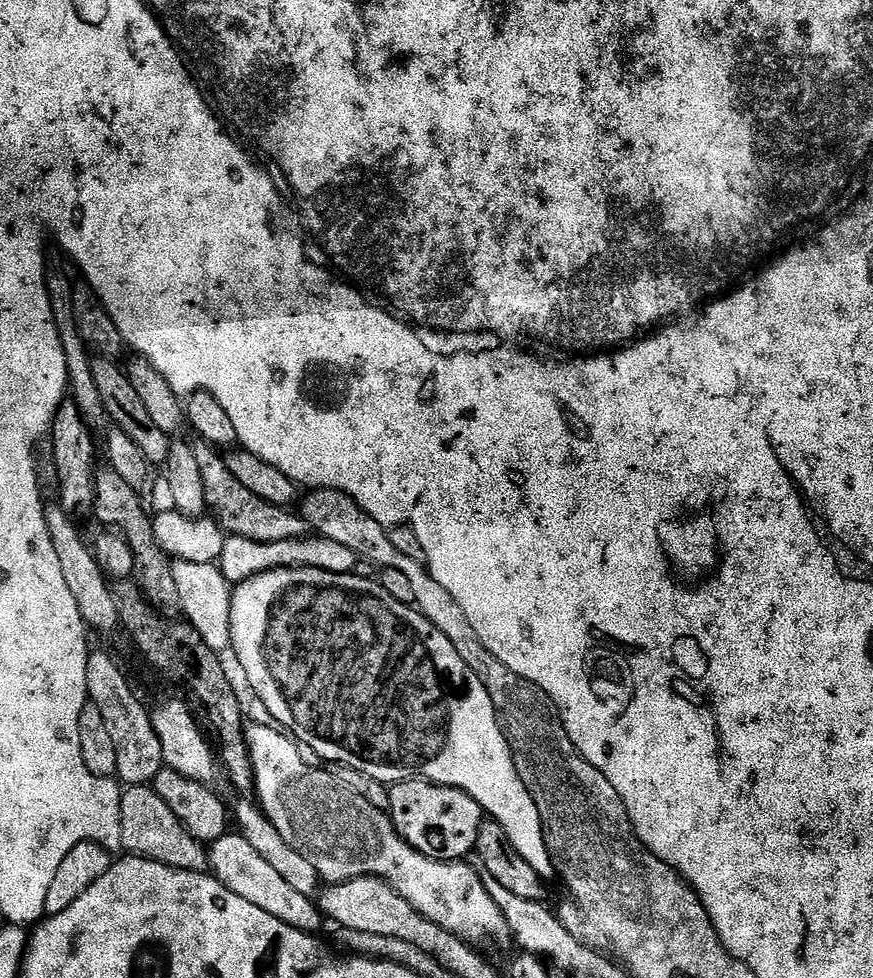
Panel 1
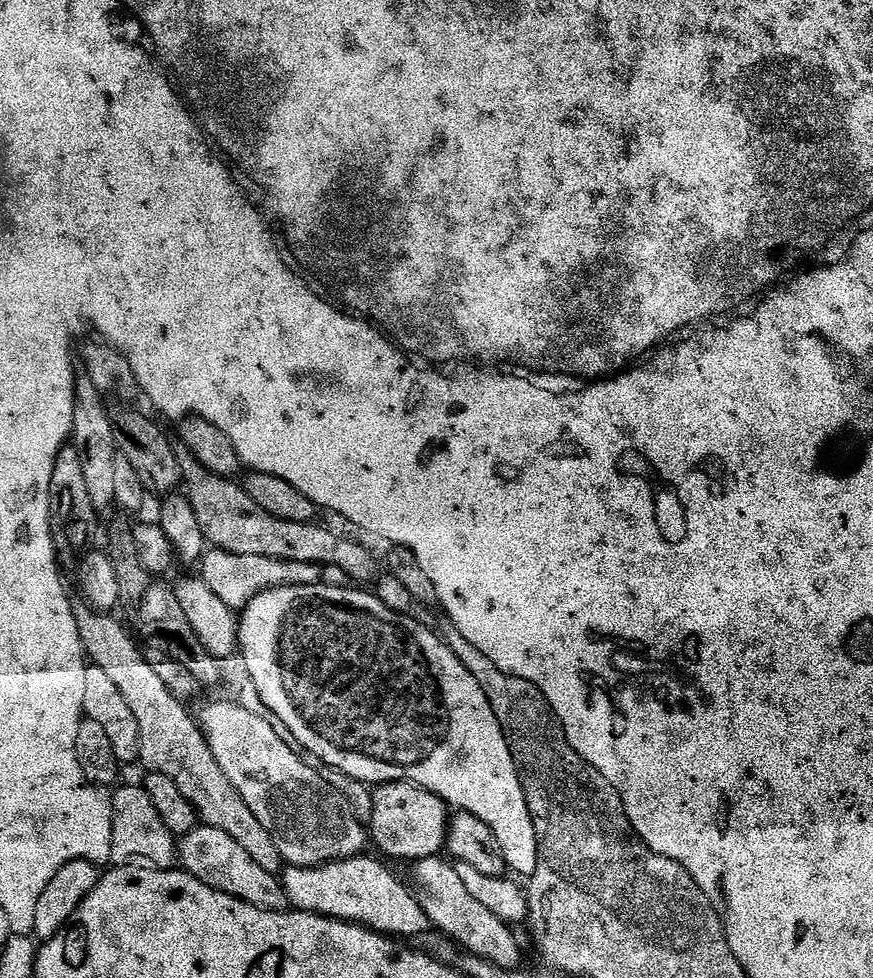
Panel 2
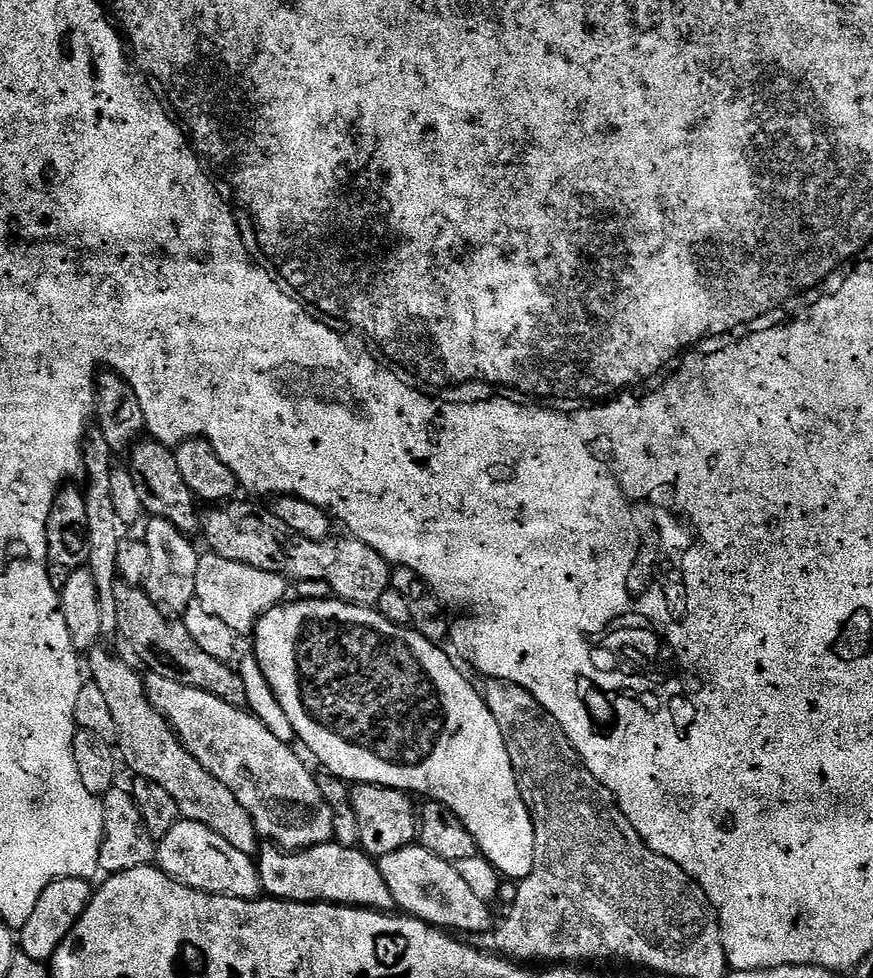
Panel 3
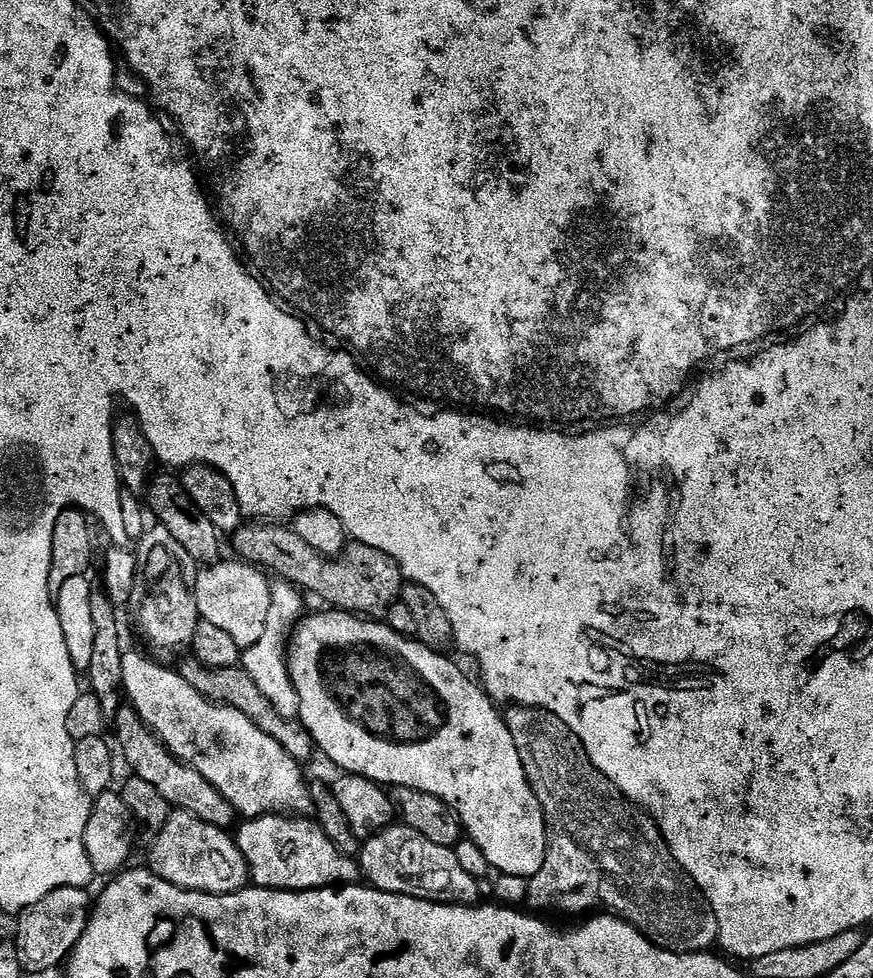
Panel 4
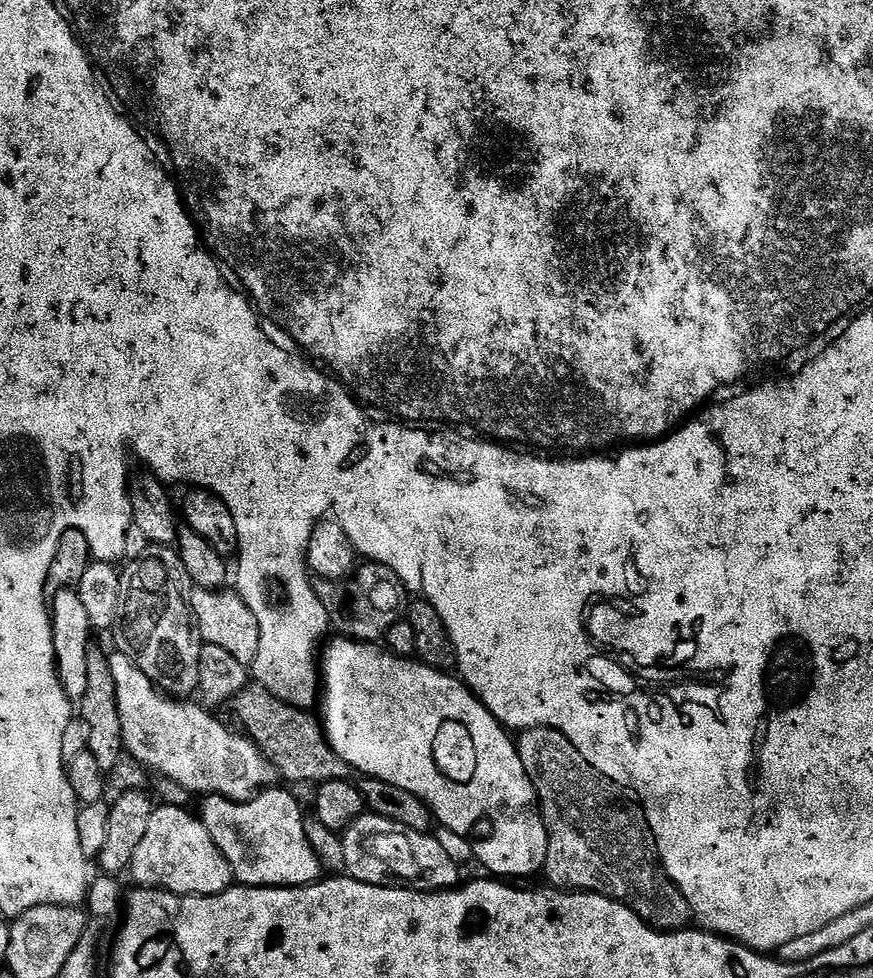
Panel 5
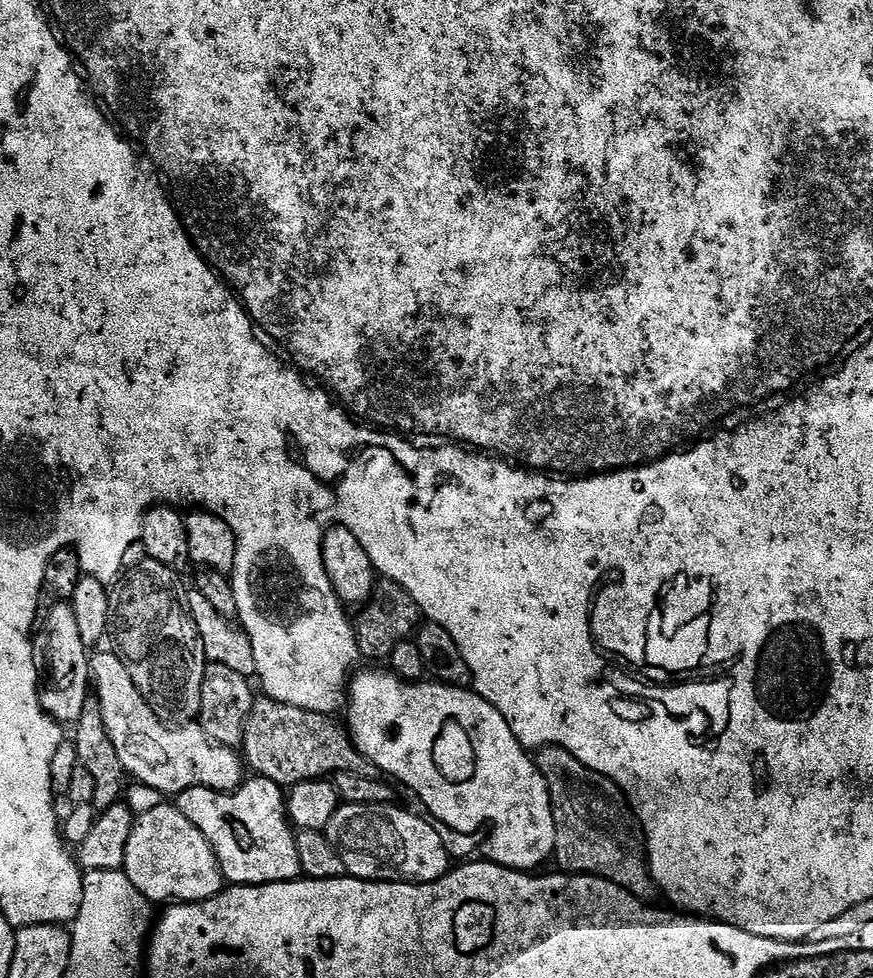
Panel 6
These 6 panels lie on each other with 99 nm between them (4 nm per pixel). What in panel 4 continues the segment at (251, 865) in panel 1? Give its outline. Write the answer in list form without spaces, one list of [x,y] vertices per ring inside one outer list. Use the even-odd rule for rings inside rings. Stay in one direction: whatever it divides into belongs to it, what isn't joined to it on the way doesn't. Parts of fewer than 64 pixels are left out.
[[[176,810],[169,815],[166,826],[159,828],[155,836],[156,841],[152,844],[147,863],[150,871],[166,882],[191,892],[209,892],[215,896],[239,892],[249,883],[246,862],[235,839],[225,829],[210,826],[189,812]]]

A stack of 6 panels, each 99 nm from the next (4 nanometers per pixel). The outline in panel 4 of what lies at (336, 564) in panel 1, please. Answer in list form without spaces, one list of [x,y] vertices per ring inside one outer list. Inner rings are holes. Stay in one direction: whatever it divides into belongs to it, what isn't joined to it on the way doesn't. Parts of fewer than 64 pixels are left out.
[[[231,559],[201,567],[194,576],[194,591],[201,621],[222,630],[243,650],[254,646],[268,629],[272,590],[269,577],[259,567]]]

